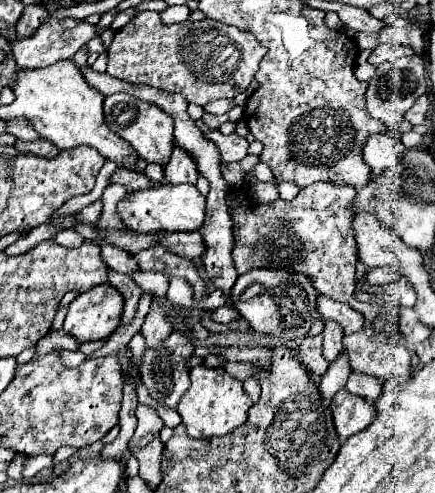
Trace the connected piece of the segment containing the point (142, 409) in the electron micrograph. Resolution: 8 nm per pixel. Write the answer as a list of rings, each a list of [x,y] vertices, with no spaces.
[[[138,406],[136,408],[136,418],[138,418],[138,426],[136,426],[136,432],[134,432],[134,436],[132,436],[132,442],[130,442],[130,446],[138,446],[136,442],[142,438],[142,436],[146,436],[146,434],[158,434],[160,430],[162,430],[162,426],[164,426],[164,422],[162,422],[162,418],[158,418],[158,414],[154,412],[154,408],[150,408],[150,406]]]

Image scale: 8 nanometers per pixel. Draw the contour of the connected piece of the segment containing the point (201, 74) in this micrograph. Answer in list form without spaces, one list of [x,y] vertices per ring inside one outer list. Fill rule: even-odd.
[[[140,10],[128,26],[115,32],[106,54],[106,72],[110,76],[132,84],[148,84],[164,92],[180,92],[186,102],[204,106],[212,100],[234,98],[236,94],[246,92],[266,50],[254,34],[210,18],[168,26],[162,24],[158,12]],[[236,50],[238,60],[230,60]]]

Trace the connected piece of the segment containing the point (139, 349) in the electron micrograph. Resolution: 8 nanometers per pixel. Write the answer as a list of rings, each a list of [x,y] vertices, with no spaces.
[[[138,332],[138,334],[134,334],[134,338],[130,340],[130,350],[132,350],[132,354],[134,354],[134,362],[140,366],[142,364],[142,356],[144,356],[144,350],[146,350],[146,344],[144,344],[144,336],[142,336],[142,332]]]

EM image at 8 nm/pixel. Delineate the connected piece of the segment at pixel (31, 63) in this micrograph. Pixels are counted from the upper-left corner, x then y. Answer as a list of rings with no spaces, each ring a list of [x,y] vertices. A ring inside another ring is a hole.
[[[50,18],[34,36],[30,38],[20,38],[16,42],[10,42],[12,44],[12,52],[14,52],[14,58],[18,62],[18,68],[20,70],[28,70],[28,68],[44,68],[44,66],[50,66],[58,60],[68,60],[72,58],[82,44],[90,42],[92,38],[96,36],[96,26],[84,22],[84,20],[64,20],[62,24],[56,22],[54,18]]]

